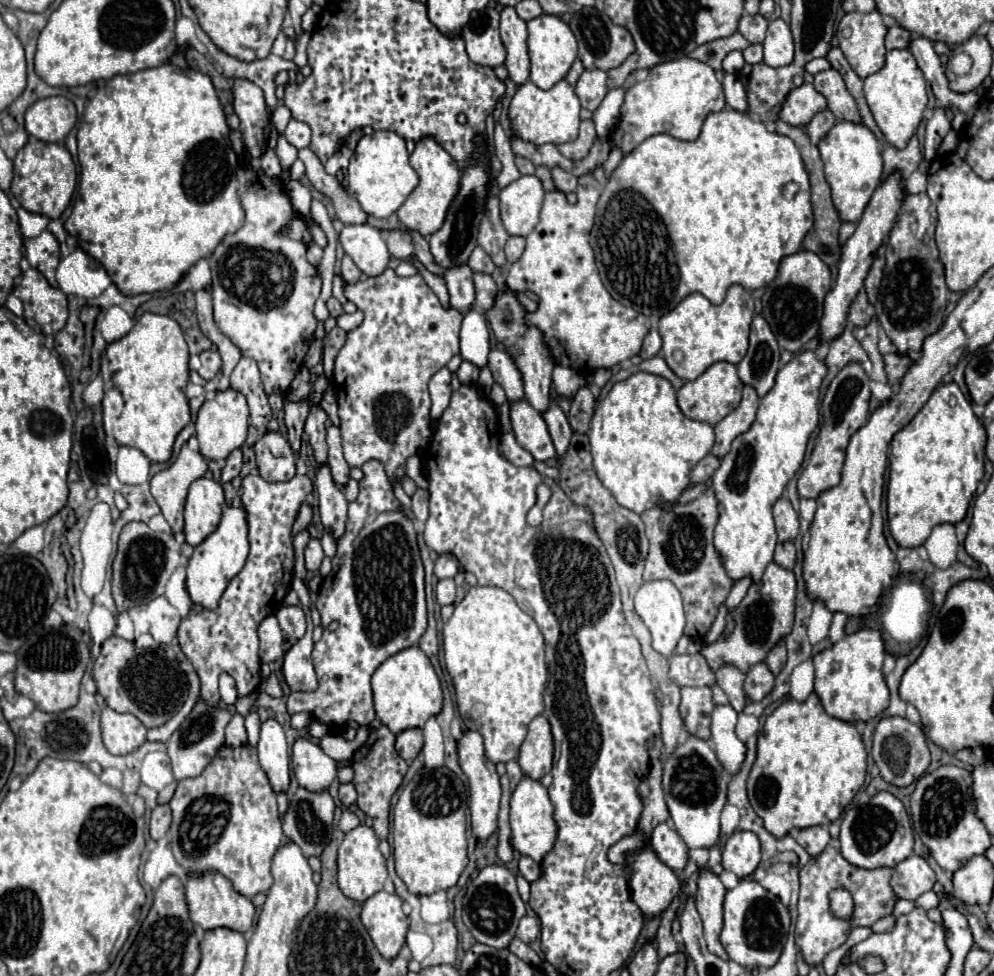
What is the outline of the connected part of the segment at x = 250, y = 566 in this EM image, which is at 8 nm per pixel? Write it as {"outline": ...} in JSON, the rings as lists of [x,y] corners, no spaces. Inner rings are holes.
{"outline":[[[246,475],[242,481],[242,505],[248,513],[250,555],[244,569],[228,583],[216,609],[192,605],[178,627],[178,643],[202,681],[202,701],[218,703],[218,675],[228,673],[236,681],[238,697],[254,693],[262,681],[258,659],[258,625],[282,607],[294,579],[292,525],[298,519],[302,501],[312,493],[312,481],[296,475],[286,483],[268,483],[260,475]]]}

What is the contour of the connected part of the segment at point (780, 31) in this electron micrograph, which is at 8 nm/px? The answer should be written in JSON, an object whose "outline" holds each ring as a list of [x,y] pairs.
{"outline":[[[774,19],[768,25],[766,41],[764,41],[764,63],[770,67],[790,65],[794,61],[794,43],[790,35],[790,27],[784,19]]]}

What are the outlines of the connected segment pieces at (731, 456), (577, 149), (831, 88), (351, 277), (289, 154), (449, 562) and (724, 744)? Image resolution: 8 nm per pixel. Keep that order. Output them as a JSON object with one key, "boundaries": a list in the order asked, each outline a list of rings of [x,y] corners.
{"boundaries":[[[[804,351],[796,355],[790,363],[786,363],[778,371],[774,387],[760,399],[756,421],[746,433],[734,439],[732,449],[722,459],[720,469],[712,475],[712,487],[718,499],[718,513],[720,513],[720,519],[714,531],[714,547],[720,555],[720,561],[728,577],[734,583],[744,577],[750,577],[754,585],[760,585],[760,577],[766,565],[774,557],[774,547],[778,541],[776,541],[776,527],[772,519],[772,507],[804,461],[808,439],[818,425],[818,393],[820,393],[824,375],[826,375],[826,365],[818,361],[812,351]]],[[[582,121],[580,125],[580,135],[576,141],[570,141],[570,143],[562,143],[558,145],[560,153],[572,161],[578,161],[578,159],[584,159],[592,147],[592,143],[596,141],[596,133],[594,133],[594,123],[592,121]]],[[[830,67],[828,71],[820,71],[818,75],[814,75],[814,87],[816,87],[818,93],[822,93],[826,97],[828,109],[834,113],[834,117],[838,121],[860,123],[856,101],[848,93],[842,75],[834,67]]],[[[344,255],[342,259],[342,277],[346,283],[356,283],[362,277],[362,271],[356,267],[356,263],[348,255]]],[[[284,135],[278,137],[278,145],[276,145],[276,155],[280,157],[280,163],[284,167],[284,171],[290,169],[290,165],[296,161],[296,155],[298,155],[298,149],[294,145],[290,145]]],[[[446,553],[446,555],[440,555],[438,559],[436,559],[436,563],[434,563],[434,575],[438,577],[438,579],[454,579],[456,577],[456,573],[458,573],[458,561],[456,561],[456,557],[454,555],[450,555],[450,553]]],[[[716,705],[712,711],[712,741],[714,741],[714,751],[720,759],[720,763],[734,775],[746,755],[746,745],[736,737],[734,727],[736,727],[736,717],[738,713],[730,705]]]]}

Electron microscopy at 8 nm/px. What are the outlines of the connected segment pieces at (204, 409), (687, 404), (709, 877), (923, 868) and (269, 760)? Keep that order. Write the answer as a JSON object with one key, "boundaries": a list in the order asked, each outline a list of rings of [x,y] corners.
{"boundaries":[[[[236,389],[218,391],[214,399],[206,399],[204,405],[198,411],[196,417],[196,437],[200,441],[200,453],[206,459],[226,459],[230,451],[242,447],[248,435],[248,403],[244,401],[242,393],[236,393]]],[[[720,361],[708,367],[696,381],[684,383],[684,387],[678,391],[678,407],[680,411],[694,421],[704,421],[710,425],[716,425],[720,419],[724,419],[732,409],[738,407],[742,397],[742,381],[738,377],[736,365]]],[[[702,867],[698,875],[698,891],[696,891],[696,909],[702,917],[704,923],[704,937],[708,943],[708,949],[722,957],[728,959],[722,943],[720,943],[720,931],[722,931],[722,901],[724,901],[726,889],[720,881],[720,877],[708,869]]],[[[910,855],[900,865],[896,865],[890,879],[892,891],[900,899],[908,901],[914,901],[922,893],[930,891],[934,883],[936,883],[936,873],[920,855]]],[[[268,719],[262,723],[258,759],[262,771],[268,775],[274,793],[284,793],[290,787],[290,755],[284,731],[278,721]]]]}

